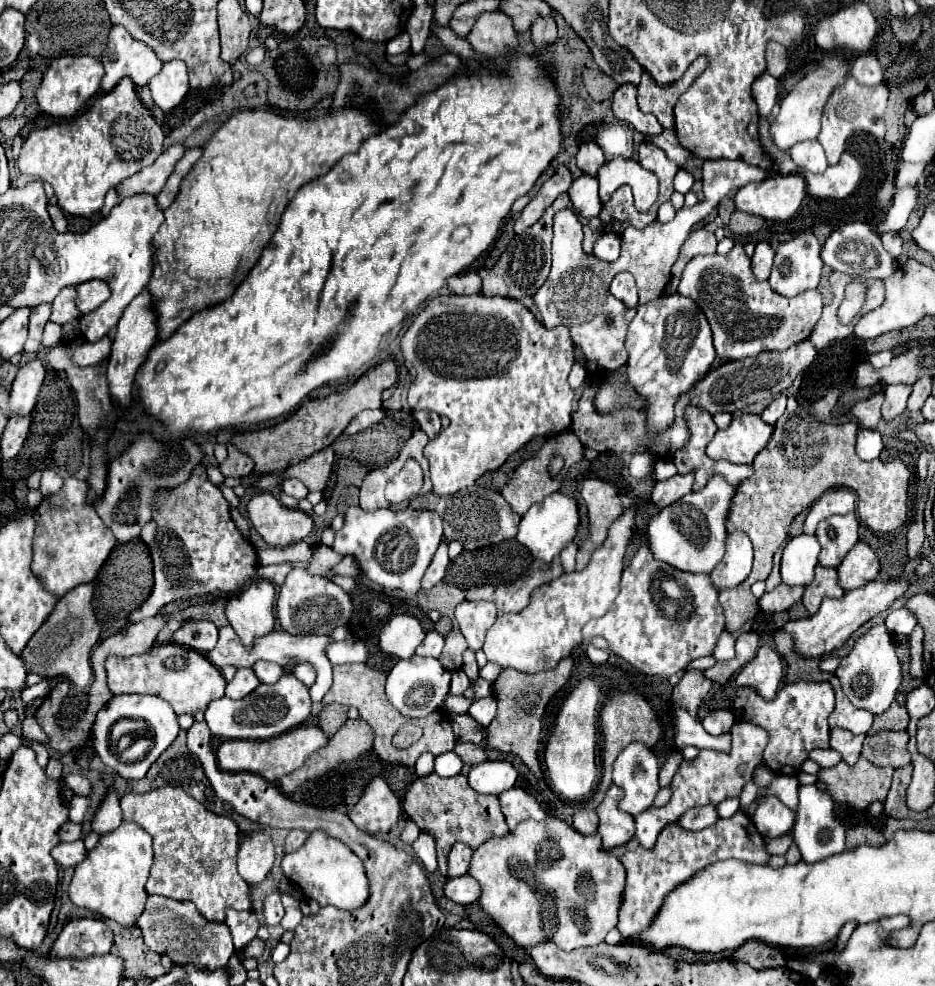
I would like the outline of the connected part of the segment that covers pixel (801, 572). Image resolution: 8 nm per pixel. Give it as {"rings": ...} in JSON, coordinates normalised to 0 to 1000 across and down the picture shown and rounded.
{"rings":[[[855,542],[848,544],[835,564],[835,586],[844,594],[861,594],[870,586],[870,578],[874,574],[876,550],[872,544]]]}

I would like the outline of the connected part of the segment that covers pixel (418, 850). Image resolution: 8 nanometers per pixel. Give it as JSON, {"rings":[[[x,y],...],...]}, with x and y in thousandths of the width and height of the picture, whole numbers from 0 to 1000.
{"rings":[[[448,846],[448,850],[442,854],[442,866],[450,872],[450,876],[463,884],[467,880],[467,870],[465,870],[465,854],[457,846]]]}

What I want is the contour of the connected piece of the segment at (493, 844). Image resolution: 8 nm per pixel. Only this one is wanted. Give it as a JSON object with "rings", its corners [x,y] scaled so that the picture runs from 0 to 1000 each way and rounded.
{"rings":[[[585,830],[581,836],[564,832],[538,852],[523,852],[506,864],[499,886],[514,901],[510,913],[514,923],[559,963],[587,953],[604,966],[639,959],[660,939],[668,905],[668,880],[653,864],[645,862],[641,848],[619,848],[619,844],[596,830]]]}

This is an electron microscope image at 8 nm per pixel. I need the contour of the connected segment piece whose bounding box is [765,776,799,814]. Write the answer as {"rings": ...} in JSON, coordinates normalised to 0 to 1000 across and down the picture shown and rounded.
{"rings":[[[829,787],[827,793],[818,801],[829,803],[829,807],[833,807],[833,811],[837,811],[837,815],[850,826],[852,824],[852,799],[855,799],[855,793],[850,787]]]}

